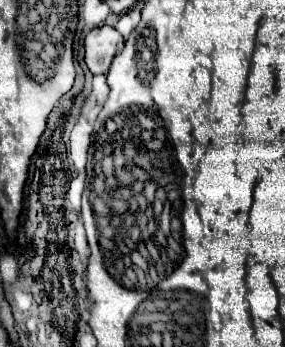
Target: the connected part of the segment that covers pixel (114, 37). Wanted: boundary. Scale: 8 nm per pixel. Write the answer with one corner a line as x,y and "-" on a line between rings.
109,25
97,27
85,37
85,63
93,75
105,75
117,53
117,45
123,41
119,31

